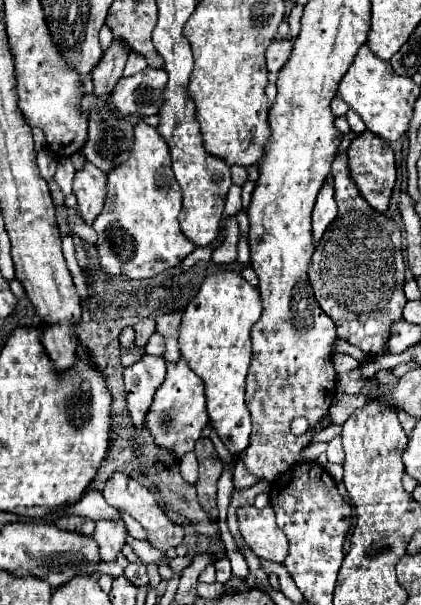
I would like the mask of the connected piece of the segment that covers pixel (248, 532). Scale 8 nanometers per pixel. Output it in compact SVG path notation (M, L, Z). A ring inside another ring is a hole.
M255 506L237 508L237 520L239 530L247 542L247 546L265 560L271 562L283 562L287 556L287 538L275 524L275 512L271 506L265 506L263 510Z

